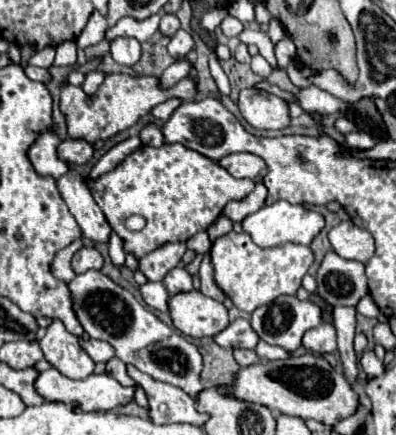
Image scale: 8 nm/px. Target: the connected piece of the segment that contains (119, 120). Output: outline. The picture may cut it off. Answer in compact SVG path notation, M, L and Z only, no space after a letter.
M110 73L106 75L104 83L98 87L98 91L88 97L82 87L68 85L60 93L60 111L66 117L68 135L72 139L86 139L90 143L98 139L108 139L128 127L132 127L140 117L150 113L156 105L164 103L166 99L180 99L180 101L192 101L196 97L196 81L190 77L178 81L176 85L164 89L160 87L160 79L154 75L124 75L124 73Z

